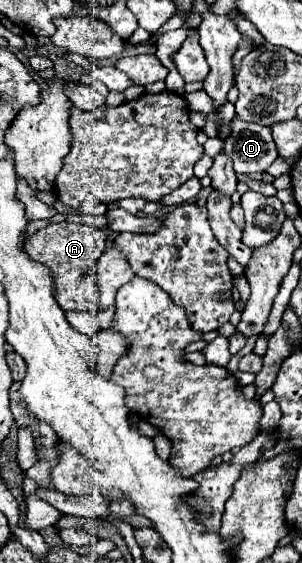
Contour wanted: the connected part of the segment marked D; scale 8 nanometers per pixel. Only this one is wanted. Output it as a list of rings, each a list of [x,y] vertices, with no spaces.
[[[242,119],[232,121],[230,135],[224,139],[224,153],[234,161],[234,171],[244,175],[264,173],[278,157],[270,129]]]

